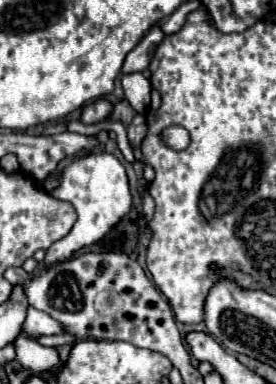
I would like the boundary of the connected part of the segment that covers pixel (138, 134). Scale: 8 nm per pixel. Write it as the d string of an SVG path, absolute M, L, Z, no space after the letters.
M135 115L135 119L133 119L133 121L131 121L131 125L127 127L127 135L129 135L131 145L139 147L139 145L141 145L141 141L143 141L143 137L145 137L145 133L147 133L145 117L143 117L143 115Z

